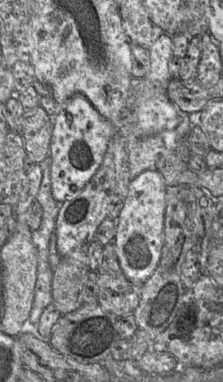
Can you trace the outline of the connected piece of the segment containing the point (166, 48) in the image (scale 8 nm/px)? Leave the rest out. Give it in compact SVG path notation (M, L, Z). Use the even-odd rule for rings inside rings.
M163 33L149 49L150 70L144 77L146 78L146 91L132 107L135 108L136 123L130 127L130 130L122 132L127 140L160 134L165 130L174 130L178 126L181 113L167 96L167 86L172 79L169 72L172 53L172 36L167 33Z

